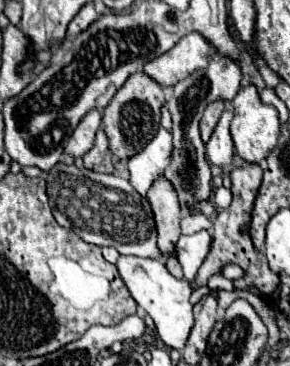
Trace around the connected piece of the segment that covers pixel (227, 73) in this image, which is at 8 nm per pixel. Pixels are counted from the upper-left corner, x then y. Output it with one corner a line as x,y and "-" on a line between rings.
214,58
204,70
196,70
186,80
178,82
172,88
172,96
166,102
170,116
172,116
174,150
172,150
172,162
164,170
164,178
170,180
170,184
174,186
176,194
178,194
178,202
180,202
182,210
186,210
188,214
198,214
196,206
200,202
210,200
210,196
212,196
210,162
206,158
206,146
200,140
200,130
198,130
202,112
206,110
208,104
212,104
216,100
230,102
234,98
234,94
240,90
240,78
242,76
240,76
240,68
236,62
226,60
226,58

